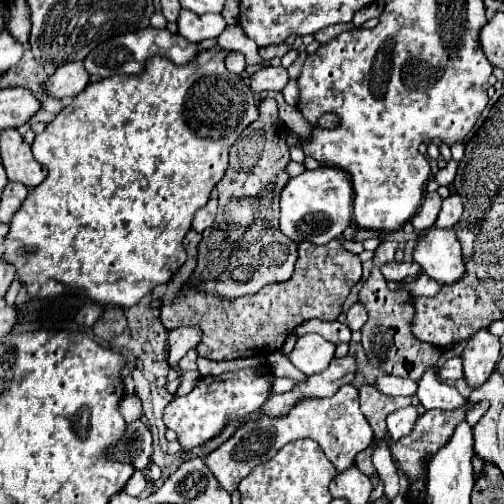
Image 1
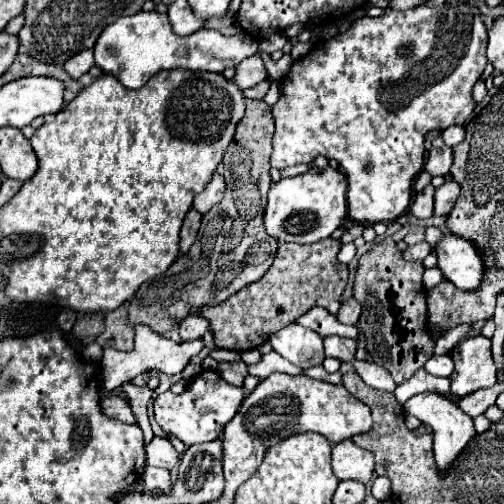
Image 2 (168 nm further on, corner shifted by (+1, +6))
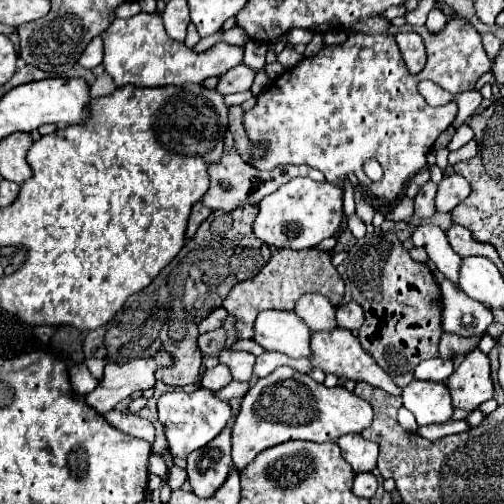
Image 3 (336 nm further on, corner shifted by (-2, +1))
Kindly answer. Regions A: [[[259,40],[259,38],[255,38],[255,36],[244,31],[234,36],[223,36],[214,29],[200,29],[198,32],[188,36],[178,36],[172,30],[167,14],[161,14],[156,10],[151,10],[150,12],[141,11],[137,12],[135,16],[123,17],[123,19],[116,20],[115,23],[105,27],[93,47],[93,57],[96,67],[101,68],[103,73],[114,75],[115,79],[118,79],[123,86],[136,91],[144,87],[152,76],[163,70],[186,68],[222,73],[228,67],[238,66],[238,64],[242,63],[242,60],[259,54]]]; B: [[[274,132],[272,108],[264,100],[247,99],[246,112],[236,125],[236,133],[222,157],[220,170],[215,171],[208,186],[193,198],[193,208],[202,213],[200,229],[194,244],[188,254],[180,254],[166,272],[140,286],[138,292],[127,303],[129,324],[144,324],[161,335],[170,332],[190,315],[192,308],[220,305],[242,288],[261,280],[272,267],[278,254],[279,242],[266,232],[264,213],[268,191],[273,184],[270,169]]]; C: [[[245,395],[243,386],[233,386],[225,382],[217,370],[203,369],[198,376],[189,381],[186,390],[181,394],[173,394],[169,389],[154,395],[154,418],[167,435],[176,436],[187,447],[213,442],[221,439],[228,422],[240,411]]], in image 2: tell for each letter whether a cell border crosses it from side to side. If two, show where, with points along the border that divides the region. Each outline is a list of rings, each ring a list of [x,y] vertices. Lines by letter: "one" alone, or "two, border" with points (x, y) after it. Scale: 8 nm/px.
A: one
B: two, border (220, 170), (219, 172), (227, 184), (223, 197), (202, 215)
C: one

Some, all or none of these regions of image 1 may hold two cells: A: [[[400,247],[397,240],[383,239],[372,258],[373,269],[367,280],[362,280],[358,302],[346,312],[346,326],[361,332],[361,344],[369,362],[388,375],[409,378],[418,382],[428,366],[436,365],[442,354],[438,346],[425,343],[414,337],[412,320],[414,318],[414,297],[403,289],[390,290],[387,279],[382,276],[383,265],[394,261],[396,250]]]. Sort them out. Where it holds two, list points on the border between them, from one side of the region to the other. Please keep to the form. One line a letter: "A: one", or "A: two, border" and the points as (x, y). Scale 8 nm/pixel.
A: two, border (358, 303), (364, 307), (367, 314), (367, 319), (360, 330)

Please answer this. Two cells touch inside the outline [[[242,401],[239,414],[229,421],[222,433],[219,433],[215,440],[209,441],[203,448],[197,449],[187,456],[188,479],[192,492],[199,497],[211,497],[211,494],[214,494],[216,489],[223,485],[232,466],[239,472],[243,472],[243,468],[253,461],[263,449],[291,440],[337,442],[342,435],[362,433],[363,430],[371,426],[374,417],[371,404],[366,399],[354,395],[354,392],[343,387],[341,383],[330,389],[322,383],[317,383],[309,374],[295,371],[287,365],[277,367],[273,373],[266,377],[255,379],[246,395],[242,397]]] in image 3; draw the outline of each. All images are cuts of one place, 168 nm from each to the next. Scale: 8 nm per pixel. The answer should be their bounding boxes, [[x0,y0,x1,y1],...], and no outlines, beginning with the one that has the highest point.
[[231,365,374,472],[187,420,232,497]]

